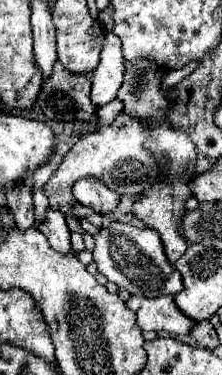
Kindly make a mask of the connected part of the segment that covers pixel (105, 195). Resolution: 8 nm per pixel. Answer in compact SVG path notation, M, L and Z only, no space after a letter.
M84 177L78 179L72 187L74 199L86 207L92 207L100 213L108 213L118 205L120 195L116 195L114 191L110 191L104 181L96 179L96 177Z

